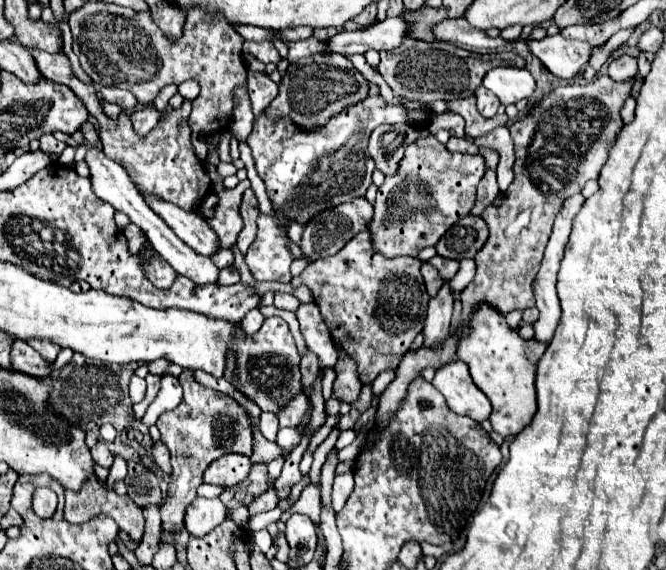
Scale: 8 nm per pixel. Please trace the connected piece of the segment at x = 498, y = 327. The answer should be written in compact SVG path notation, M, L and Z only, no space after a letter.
M478 303L474 307L474 315L470 315L468 321L468 335L458 343L458 359L468 365L472 381L490 399L490 423L502 437L518 435L536 413L534 377L538 359L544 355L546 347L548 343L522 339L518 335L518 327L512 329L504 315L490 307L490 303Z

